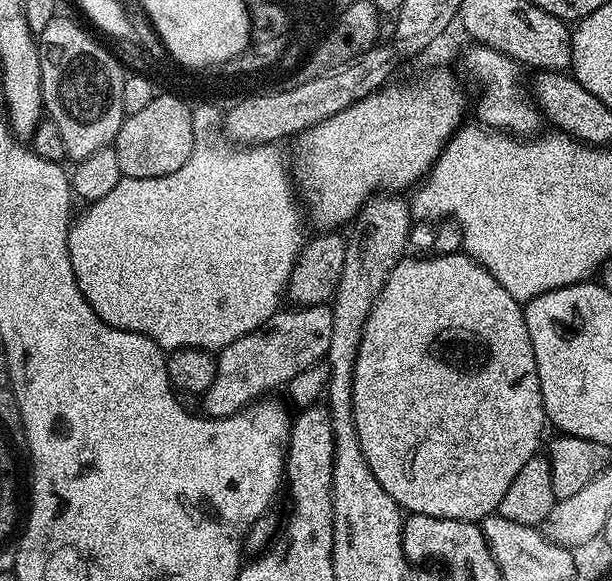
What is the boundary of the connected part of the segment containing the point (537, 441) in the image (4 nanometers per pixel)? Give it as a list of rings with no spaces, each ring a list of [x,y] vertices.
[[[464,252],[456,254],[434,253],[432,257],[412,258],[412,256],[409,256],[402,260],[391,272],[391,276],[387,276],[387,280],[371,308],[371,314],[367,316],[367,324],[363,328],[363,336],[359,344],[359,352],[355,360],[355,372],[353,373],[353,423],[355,424],[355,432],[359,436],[359,448],[367,460],[371,472],[375,472],[375,480],[379,480],[379,484],[383,484],[383,492],[387,492],[387,496],[391,496],[391,500],[395,500],[402,511],[409,514],[422,514],[428,518],[446,518],[447,520],[459,520],[460,522],[480,523],[500,511],[503,496],[507,492],[507,488],[511,488],[511,480],[515,480],[515,476],[519,476],[519,471],[523,469],[523,464],[527,464],[527,460],[538,457],[540,450],[537,449],[541,446],[541,433],[544,432],[545,426],[547,427],[543,392],[539,388],[539,372],[535,364],[535,348],[531,348],[531,336],[527,336],[527,320],[525,319],[522,303],[513,298],[511,292],[507,292],[507,288],[503,288],[503,284],[499,284],[499,280],[495,280],[495,276],[491,276],[491,272],[487,272],[487,268],[483,268],[468,254]]]

